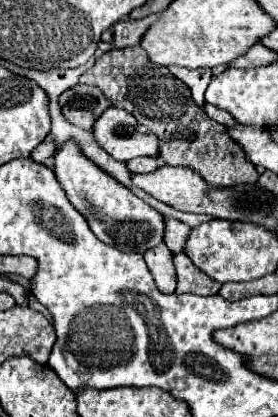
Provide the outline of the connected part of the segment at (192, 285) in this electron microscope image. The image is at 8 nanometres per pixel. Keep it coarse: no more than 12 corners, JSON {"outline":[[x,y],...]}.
{"outline":[[173,253],[175,293],[215,295],[221,283],[201,273],[185,253]]}

